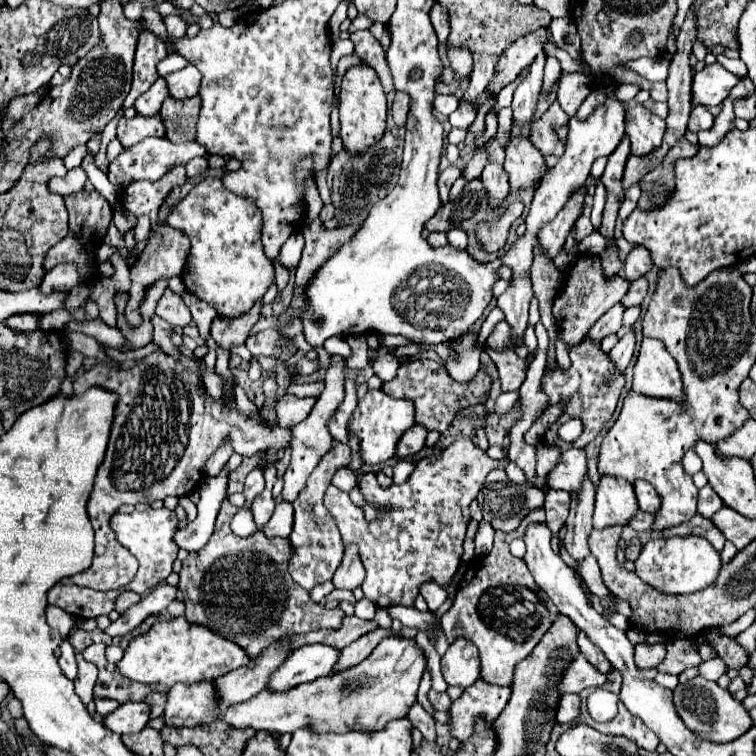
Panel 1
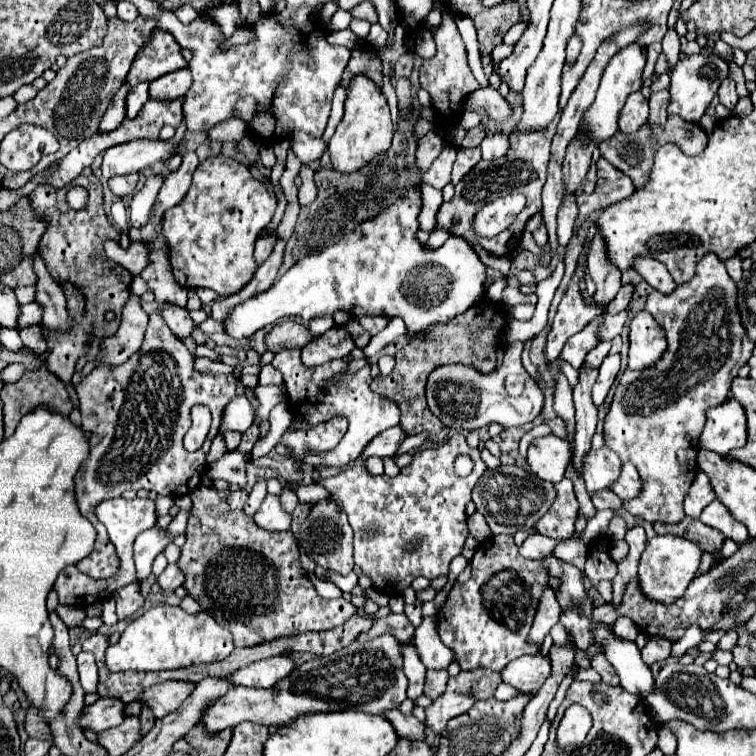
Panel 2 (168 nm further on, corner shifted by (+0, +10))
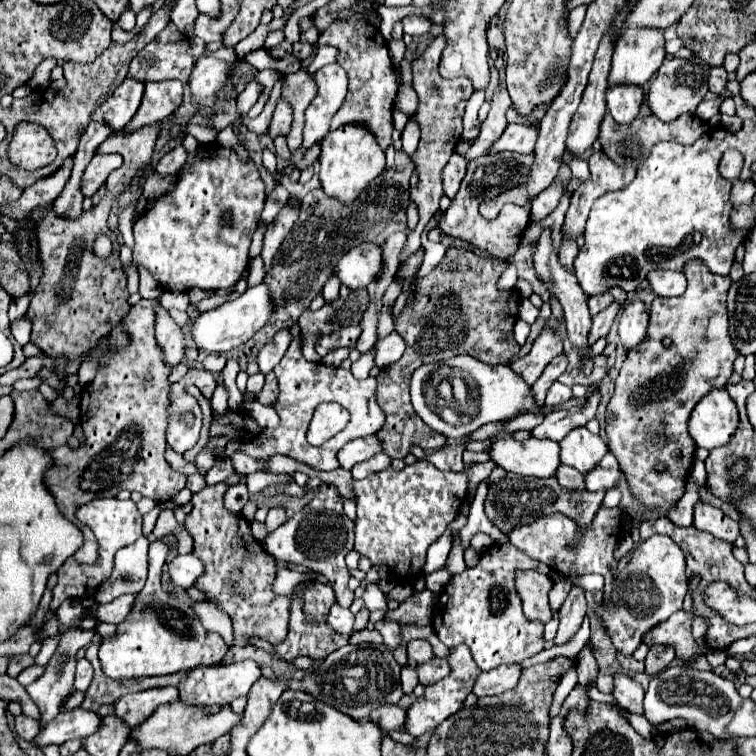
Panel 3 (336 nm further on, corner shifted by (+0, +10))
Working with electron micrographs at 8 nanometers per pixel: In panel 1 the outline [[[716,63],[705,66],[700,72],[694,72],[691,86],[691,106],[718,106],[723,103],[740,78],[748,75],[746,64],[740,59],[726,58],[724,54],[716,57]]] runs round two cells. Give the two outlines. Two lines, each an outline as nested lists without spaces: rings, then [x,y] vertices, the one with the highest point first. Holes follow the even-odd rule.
[[[719,54],[719,56],[717,56],[716,58],[716,63],[721,64],[723,68],[735,74],[735,76],[738,76],[739,78],[744,78],[744,76],[748,75],[748,68],[742,60],[732,59],[728,57],[726,58],[724,54]]]
[[[718,63],[705,66],[700,72],[694,72],[691,86],[692,108],[718,106],[723,103],[739,79]]]

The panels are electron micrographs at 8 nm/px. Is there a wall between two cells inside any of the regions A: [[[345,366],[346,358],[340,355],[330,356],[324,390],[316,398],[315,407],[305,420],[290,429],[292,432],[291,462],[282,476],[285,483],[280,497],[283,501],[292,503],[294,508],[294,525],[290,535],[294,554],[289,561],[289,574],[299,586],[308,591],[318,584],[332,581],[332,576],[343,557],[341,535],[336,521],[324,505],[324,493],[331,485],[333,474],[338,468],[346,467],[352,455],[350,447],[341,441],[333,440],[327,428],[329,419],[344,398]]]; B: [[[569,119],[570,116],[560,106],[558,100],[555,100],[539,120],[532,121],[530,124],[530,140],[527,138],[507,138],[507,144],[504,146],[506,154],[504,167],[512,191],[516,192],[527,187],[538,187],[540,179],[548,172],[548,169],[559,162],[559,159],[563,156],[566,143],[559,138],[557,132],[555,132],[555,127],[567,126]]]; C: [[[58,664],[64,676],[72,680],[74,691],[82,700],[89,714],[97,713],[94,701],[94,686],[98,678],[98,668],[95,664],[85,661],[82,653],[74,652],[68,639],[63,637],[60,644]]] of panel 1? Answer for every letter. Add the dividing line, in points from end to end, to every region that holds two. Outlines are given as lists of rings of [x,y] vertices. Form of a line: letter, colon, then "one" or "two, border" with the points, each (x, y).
A: two, border (333, 440), (330, 447), (310, 472), (292, 503)
B: two, border (530, 140), (542, 155), (547, 169)
C: two, border (75, 652), (77, 676), (73, 681)

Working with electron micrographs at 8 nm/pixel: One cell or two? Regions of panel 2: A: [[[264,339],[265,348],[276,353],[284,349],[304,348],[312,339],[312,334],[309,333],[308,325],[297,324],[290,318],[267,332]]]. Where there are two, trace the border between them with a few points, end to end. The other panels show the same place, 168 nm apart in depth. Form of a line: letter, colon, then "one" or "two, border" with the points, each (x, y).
A: one

